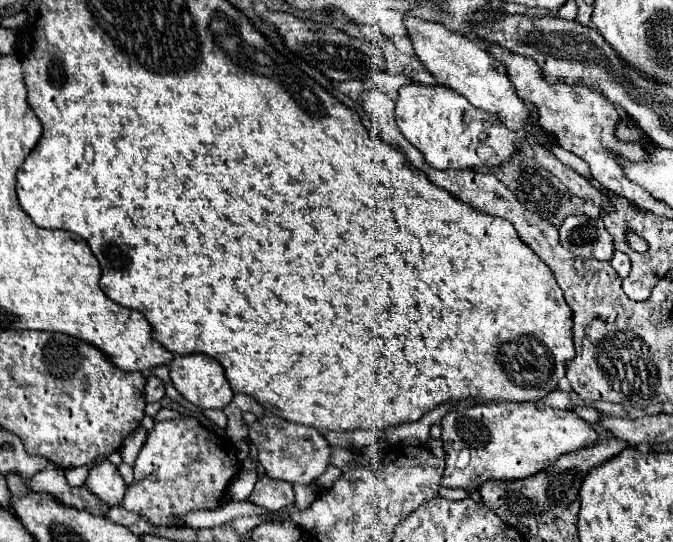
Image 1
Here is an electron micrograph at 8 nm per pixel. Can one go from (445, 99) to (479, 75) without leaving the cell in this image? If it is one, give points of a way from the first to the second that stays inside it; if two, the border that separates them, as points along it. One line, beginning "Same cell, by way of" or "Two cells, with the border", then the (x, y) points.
Two cells, with the border (442, 86), (450, 87), (452, 90), (459, 92), (472, 106), (485, 110), (490, 114), (498, 115), (501, 123), (505, 124)

